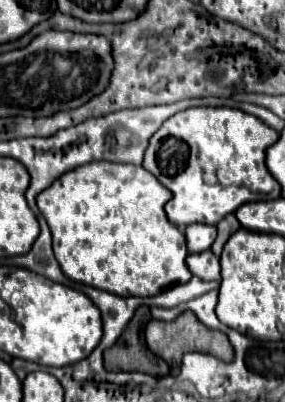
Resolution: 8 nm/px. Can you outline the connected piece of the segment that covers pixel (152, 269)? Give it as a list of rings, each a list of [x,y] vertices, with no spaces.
[[[104,161],[66,171],[36,197],[38,209],[52,231],[54,255],[64,275],[76,283],[106,289],[118,297],[150,297],[166,291],[172,285],[190,281],[192,273],[186,265],[186,237],[182,229],[172,225],[164,213],[164,205],[170,199],[172,193],[142,165]]]

